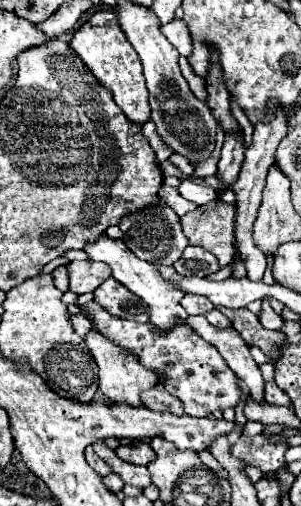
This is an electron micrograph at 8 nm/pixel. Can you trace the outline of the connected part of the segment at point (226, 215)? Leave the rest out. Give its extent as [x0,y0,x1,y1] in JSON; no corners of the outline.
[180,200,236,266]

